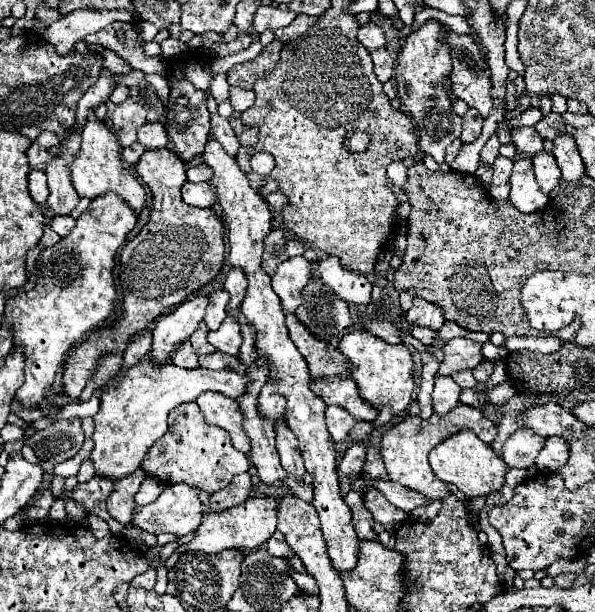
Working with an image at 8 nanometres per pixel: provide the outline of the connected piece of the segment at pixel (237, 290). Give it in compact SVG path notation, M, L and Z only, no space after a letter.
M230 268L228 276L226 276L226 282L224 282L224 288L230 292L230 304L228 304L228 312L232 314L240 302L244 300L244 294L246 294L246 274L242 272L242 268Z

